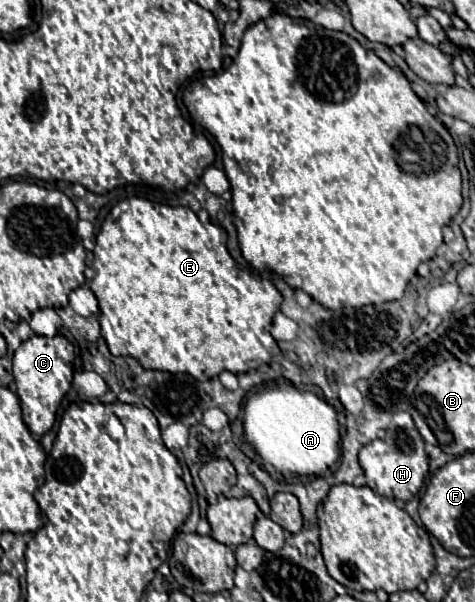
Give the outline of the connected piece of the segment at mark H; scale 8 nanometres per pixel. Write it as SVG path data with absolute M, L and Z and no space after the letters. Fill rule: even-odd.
M418 437L414 439L412 453L404 453L396 445L376 439L368 445L364 445L360 449L358 457L360 457L360 465L362 465L366 479L368 479L368 487L388 499L402 499L402 501L414 499L416 493L420 491L420 487L424 485L424 477L428 475L428 455L424 451L422 439L418 439Z

